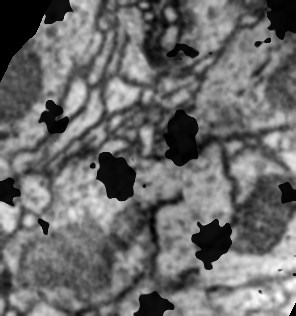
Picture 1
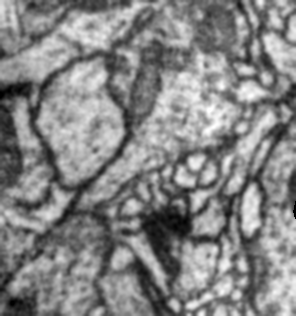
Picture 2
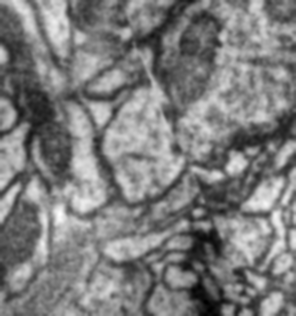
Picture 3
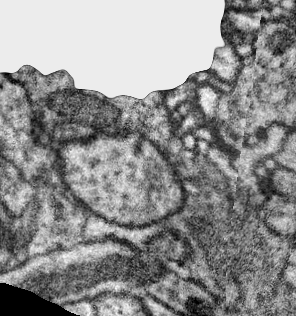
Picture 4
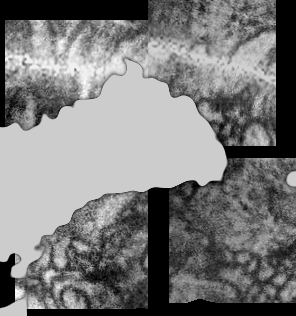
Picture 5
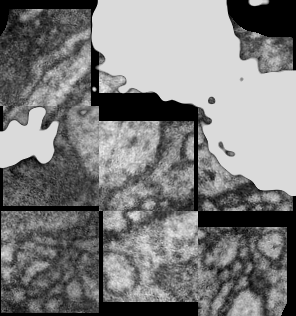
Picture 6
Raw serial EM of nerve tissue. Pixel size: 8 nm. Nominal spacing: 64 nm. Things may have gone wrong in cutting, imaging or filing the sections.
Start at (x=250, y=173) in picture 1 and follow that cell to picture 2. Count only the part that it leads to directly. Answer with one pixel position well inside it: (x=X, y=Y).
(x=17, y=159)

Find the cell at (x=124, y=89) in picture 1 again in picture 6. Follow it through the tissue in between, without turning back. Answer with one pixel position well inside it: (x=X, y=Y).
(x=223, y=254)

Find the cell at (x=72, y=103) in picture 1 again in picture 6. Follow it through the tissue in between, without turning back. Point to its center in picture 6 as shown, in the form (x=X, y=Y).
(x=246, y=314)

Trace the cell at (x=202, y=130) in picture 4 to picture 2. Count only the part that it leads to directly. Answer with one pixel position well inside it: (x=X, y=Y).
(x=133, y=207)

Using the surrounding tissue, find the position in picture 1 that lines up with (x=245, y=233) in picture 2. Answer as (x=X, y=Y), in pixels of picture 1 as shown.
(x=87, y=65)

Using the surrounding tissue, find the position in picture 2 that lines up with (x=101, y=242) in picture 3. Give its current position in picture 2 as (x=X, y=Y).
(x=41, y=222)

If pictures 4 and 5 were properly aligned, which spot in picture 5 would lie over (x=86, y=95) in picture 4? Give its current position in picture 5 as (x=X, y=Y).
(x=189, y=25)

